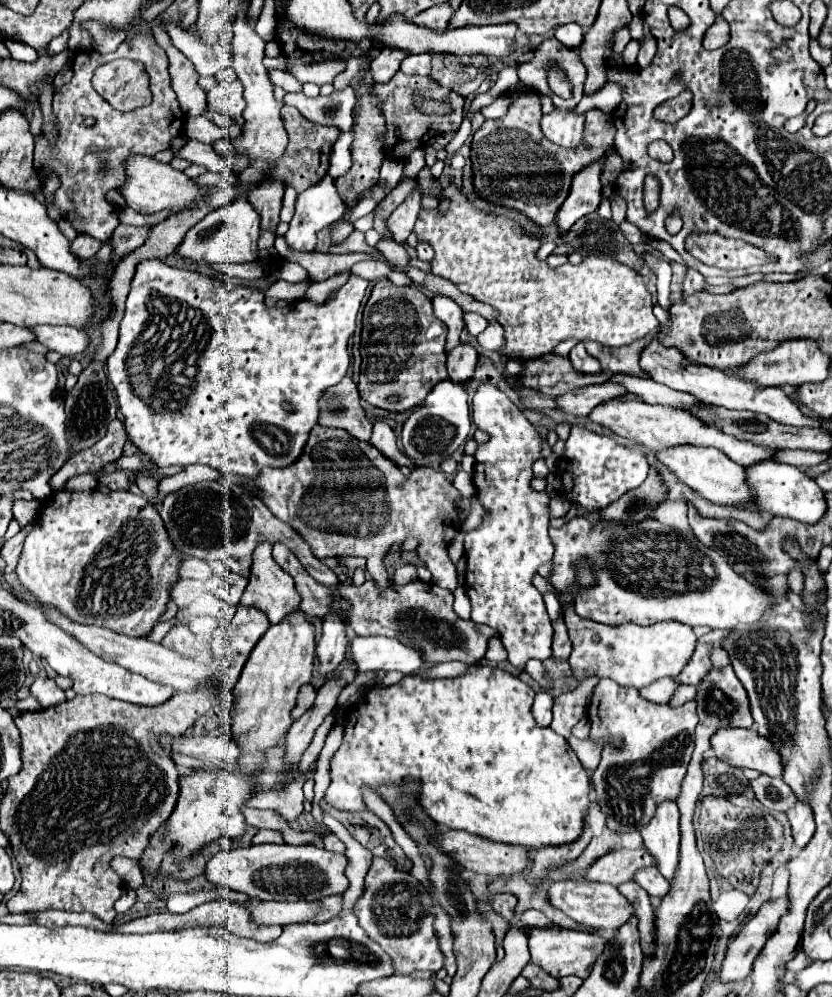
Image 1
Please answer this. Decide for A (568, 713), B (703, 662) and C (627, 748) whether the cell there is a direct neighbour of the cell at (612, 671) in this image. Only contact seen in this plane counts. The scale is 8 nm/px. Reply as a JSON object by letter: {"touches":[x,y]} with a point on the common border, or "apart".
{"A":{"touches":[589,677]},"B":{"touches":[688,660]},"C":{"touches":[619,684]}}

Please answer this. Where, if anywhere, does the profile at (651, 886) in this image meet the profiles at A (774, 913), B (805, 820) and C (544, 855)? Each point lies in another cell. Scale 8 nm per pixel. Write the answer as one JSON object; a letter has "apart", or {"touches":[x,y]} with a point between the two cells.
{"A":"apart","B":"apart","C":"apart"}

